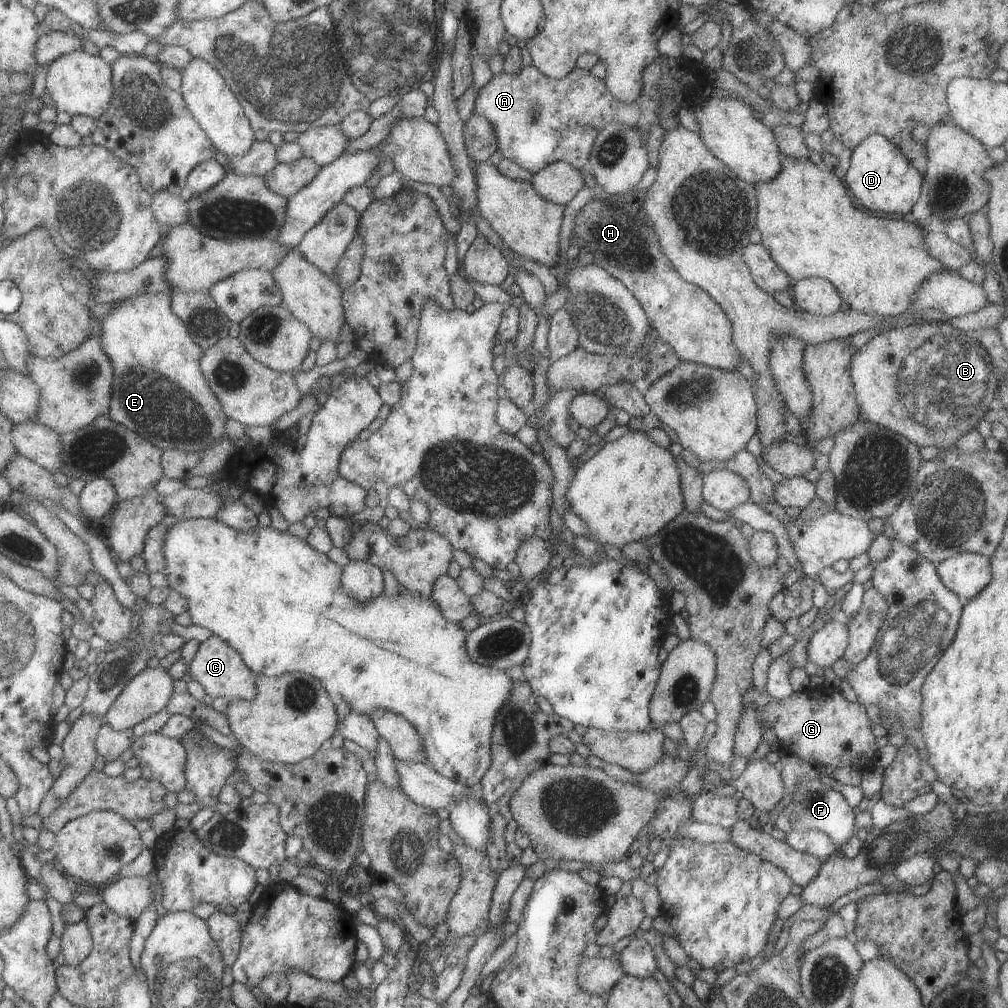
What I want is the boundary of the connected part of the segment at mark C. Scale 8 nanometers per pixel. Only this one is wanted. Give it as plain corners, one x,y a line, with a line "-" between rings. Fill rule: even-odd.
212,635
206,642
200,644
200,648
189,664
192,678
206,691
206,695
212,698
223,697
228,700
243,699
252,701
257,696
257,675
246,667
240,654
224,640

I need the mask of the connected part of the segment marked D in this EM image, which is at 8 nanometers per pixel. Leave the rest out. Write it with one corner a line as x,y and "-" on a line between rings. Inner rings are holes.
883,135
868,136
852,151
850,169
844,174
844,184
868,212
907,215
922,194
924,178
908,161
902,150

